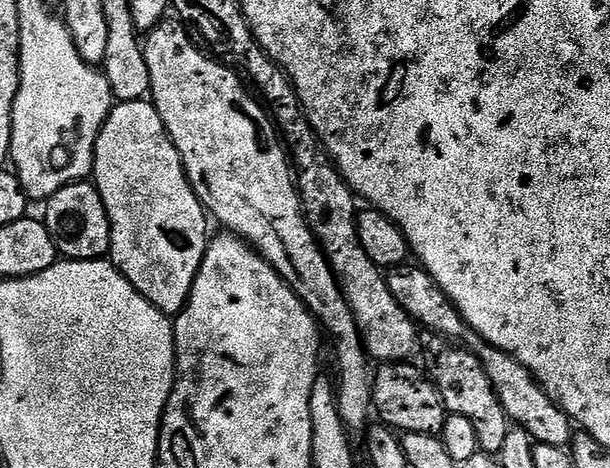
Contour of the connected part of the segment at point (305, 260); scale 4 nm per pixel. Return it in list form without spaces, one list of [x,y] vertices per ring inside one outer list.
[[[172,18],[158,23],[143,39],[146,65],[150,73],[151,102],[157,108],[159,117],[163,117],[163,125],[173,138],[173,144],[177,146],[185,166],[185,176],[189,178],[189,184],[193,186],[201,206],[225,226],[222,228],[226,232],[244,239],[274,267],[278,275],[288,280],[305,299],[306,306],[313,312],[318,324],[337,338],[337,367],[341,370],[341,388],[337,391],[336,406],[346,432],[353,437],[361,435],[371,425],[369,407],[371,411],[373,375],[365,372],[365,366],[371,363],[371,359],[365,349],[362,328],[353,316],[351,305],[341,292],[341,285],[329,268],[329,262],[325,260],[321,244],[314,239],[313,232],[303,218],[303,208],[299,192],[291,178],[291,163],[287,158],[286,148],[266,108],[256,98],[253,100],[245,92],[244,85],[237,80],[240,79],[238,72],[218,63],[196,42],[193,44],[188,33],[180,27],[182,24]]]

